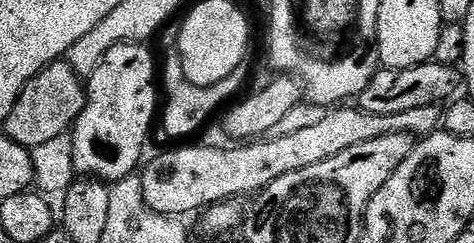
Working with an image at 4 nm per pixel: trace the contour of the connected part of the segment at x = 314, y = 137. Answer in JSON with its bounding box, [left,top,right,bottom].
[142,105,443,217]

